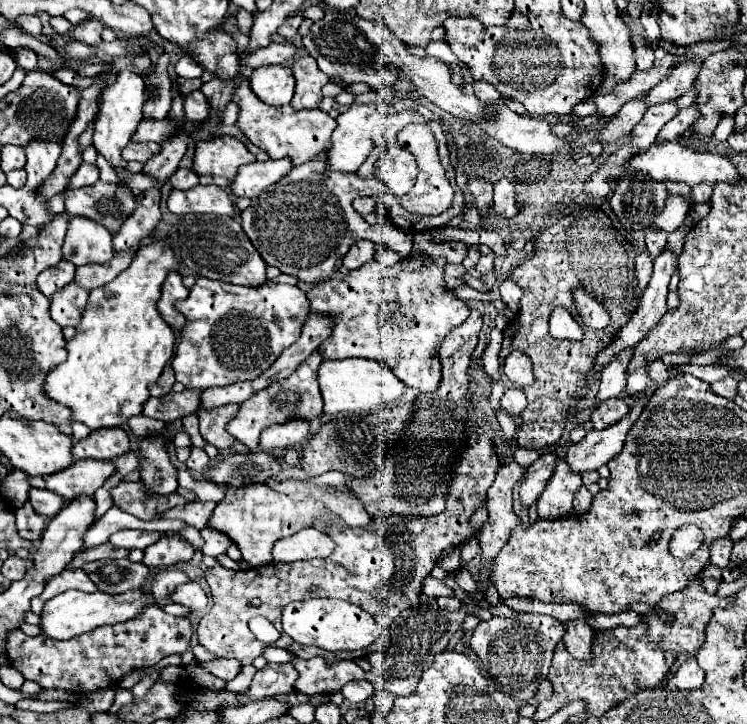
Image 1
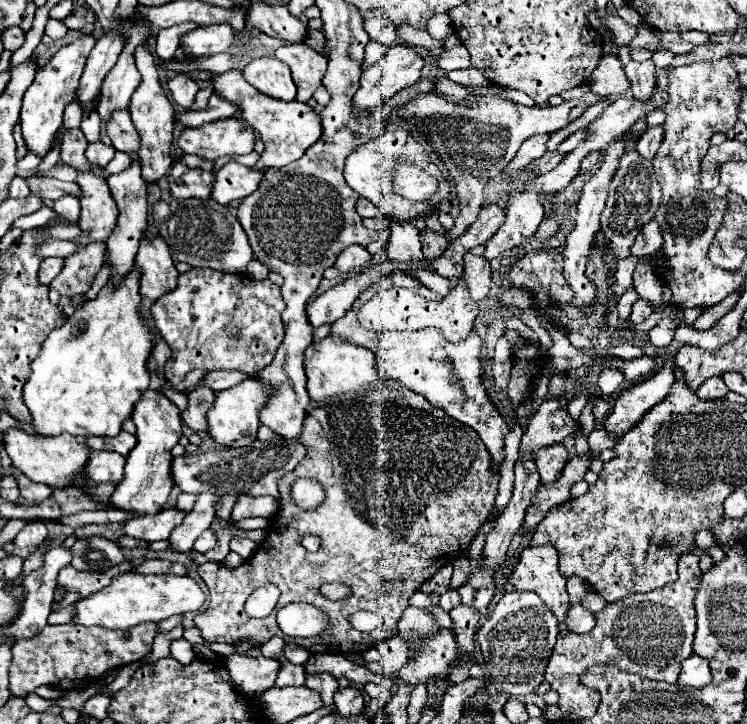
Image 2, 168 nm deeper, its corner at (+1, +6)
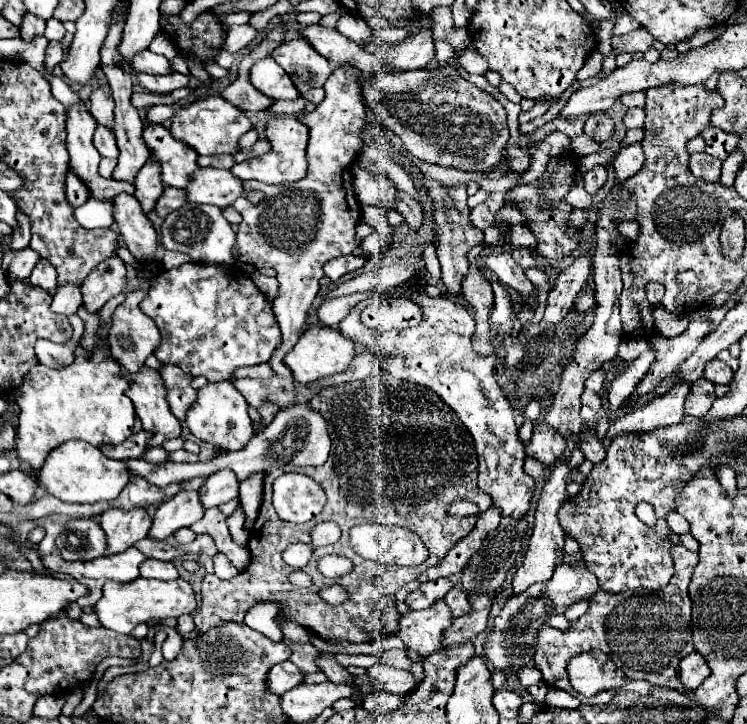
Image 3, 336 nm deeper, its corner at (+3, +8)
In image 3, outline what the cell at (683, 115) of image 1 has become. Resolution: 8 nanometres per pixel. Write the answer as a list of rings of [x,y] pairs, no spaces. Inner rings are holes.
[[[636,142],[628,148],[622,148],[614,160],[616,182],[624,182],[632,174],[636,174],[642,164],[644,164],[644,150],[640,150],[640,142]]]

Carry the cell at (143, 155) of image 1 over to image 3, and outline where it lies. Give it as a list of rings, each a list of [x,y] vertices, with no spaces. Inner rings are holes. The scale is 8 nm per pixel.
[[[100,84],[100,88],[96,88],[90,94],[90,112],[96,118],[98,124],[102,126],[112,126],[114,122],[114,102],[112,102],[112,94],[108,94],[108,84]]]

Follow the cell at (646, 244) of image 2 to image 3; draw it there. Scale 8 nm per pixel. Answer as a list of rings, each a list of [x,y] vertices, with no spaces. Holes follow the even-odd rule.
[[[620,220],[618,232],[620,232],[626,240],[632,240],[632,238],[636,238],[636,234],[640,232],[640,226],[636,226],[636,224],[630,222],[630,220]]]

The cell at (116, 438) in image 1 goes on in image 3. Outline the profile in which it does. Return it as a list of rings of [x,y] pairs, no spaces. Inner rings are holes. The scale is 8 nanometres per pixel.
[[[140,430],[136,434],[132,434],[132,438],[128,438],[128,442],[122,442],[120,446],[102,446],[102,454],[114,460],[130,460],[130,458],[140,458],[146,450],[146,442],[152,438],[152,434],[148,434],[146,430]]]

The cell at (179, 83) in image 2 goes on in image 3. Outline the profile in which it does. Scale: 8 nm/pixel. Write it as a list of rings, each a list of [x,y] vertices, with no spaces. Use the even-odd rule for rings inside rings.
[[[138,74],[138,84],[152,92],[152,94],[172,94],[178,88],[188,86],[188,76],[184,74],[162,74],[162,76],[154,76],[154,74]]]

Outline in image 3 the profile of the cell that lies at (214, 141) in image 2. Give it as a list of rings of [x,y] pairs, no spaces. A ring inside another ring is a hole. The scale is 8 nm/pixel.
[[[208,96],[192,104],[180,106],[172,118],[170,132],[174,138],[194,148],[198,154],[236,154],[238,138],[250,128],[252,124],[242,110],[238,110],[234,104],[220,96]]]

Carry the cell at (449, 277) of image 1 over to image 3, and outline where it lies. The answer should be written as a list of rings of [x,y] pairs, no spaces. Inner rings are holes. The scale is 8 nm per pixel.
[[[398,190],[394,210],[398,210],[406,218],[406,222],[410,224],[410,228],[418,232],[418,228],[422,226],[422,208],[420,208],[420,204],[418,204],[416,198],[412,198],[410,194]]]

